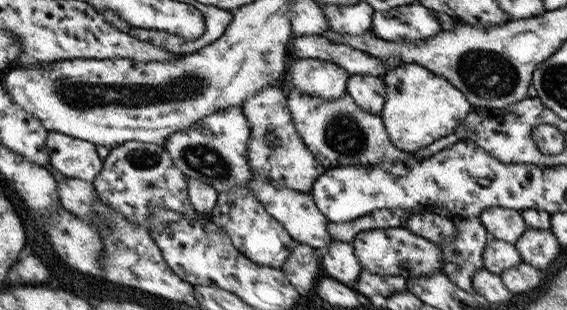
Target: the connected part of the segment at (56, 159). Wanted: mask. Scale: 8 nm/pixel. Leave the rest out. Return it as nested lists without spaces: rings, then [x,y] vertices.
[[[47,131],[45,136],[45,149],[54,170],[62,176],[79,178],[89,183],[94,180],[102,166],[94,147],[88,141],[54,131]]]

